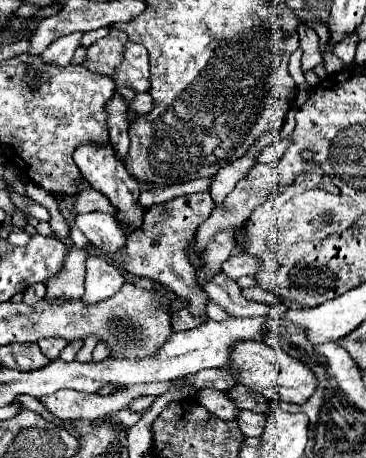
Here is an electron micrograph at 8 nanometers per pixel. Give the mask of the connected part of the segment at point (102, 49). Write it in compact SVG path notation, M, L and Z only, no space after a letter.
M109 25L109 35L103 39L97 39L95 43L91 43L91 47L87 49L87 67L91 67L91 71L99 71L101 75L107 75L107 71L103 71L103 67L95 67L95 63L107 63L107 67L111 67L111 71L115 71L123 59L123 47L127 45L129 37L125 31L119 31L117 27Z

